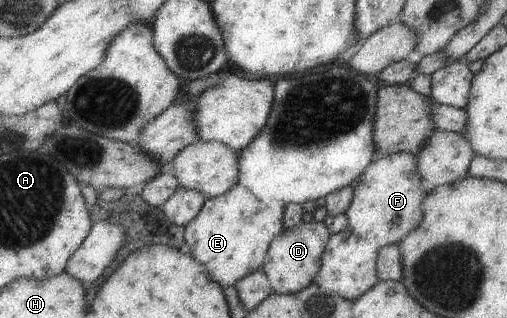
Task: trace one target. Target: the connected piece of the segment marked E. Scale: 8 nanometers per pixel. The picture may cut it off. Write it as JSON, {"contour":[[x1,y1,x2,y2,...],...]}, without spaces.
{"contour":[[235,183,227,192,205,200,199,214,184,226,184,240,192,257,226,289,263,266,271,241,285,229,285,207,275,199,261,202,248,188]]}

